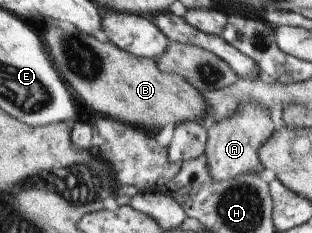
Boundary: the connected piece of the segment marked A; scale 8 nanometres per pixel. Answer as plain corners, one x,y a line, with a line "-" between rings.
250,102
242,104
240,109
229,118
221,120
207,119
203,123
206,129
204,157
208,167
208,175
212,181
224,176
235,178
248,172
261,172
262,166
258,159
259,149
274,131
269,110

